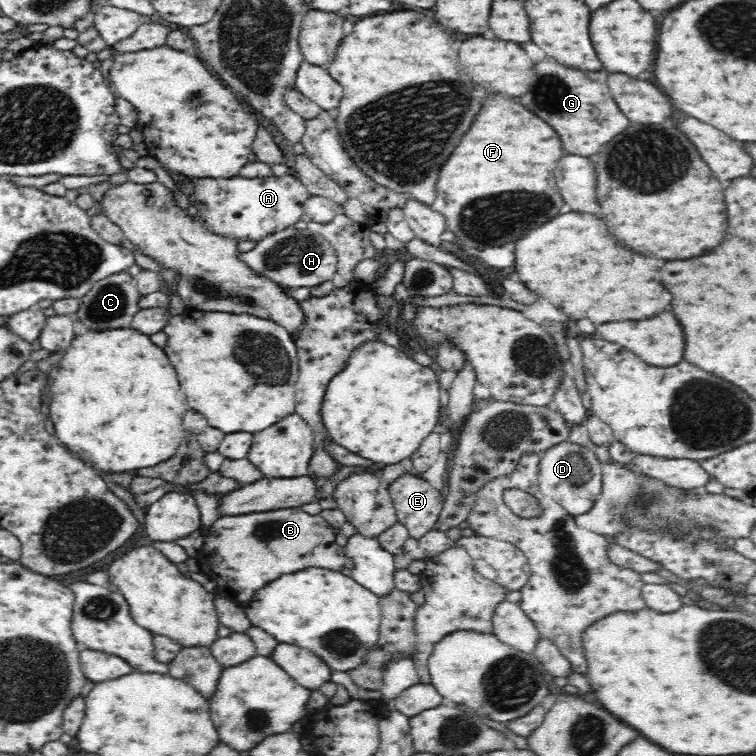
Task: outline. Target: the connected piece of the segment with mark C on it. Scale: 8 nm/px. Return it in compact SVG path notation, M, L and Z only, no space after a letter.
M126 273L104 278L93 284L81 297L76 298L78 308L72 314L78 324L82 324L90 332L106 332L106 330L128 329L131 318L141 309L137 280Z

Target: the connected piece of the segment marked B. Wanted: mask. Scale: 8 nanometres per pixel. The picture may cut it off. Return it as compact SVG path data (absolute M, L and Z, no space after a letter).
M300 507L220 518L211 528L202 530L202 538L203 544L196 555L199 566L202 566L200 571L216 581L214 594L229 598L240 606L249 603L258 590L282 575L310 567L340 572L349 566L346 555L340 552L342 545L337 531L322 516L306 513Z

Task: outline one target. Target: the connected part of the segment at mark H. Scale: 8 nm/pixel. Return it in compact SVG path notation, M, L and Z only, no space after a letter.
M310 229L282 230L274 236L265 238L259 242L252 250L238 252L237 259L243 262L254 272L259 272L261 276L280 285L284 290L306 286L318 286L325 280L332 280L337 274L337 254L320 234L312 232Z

